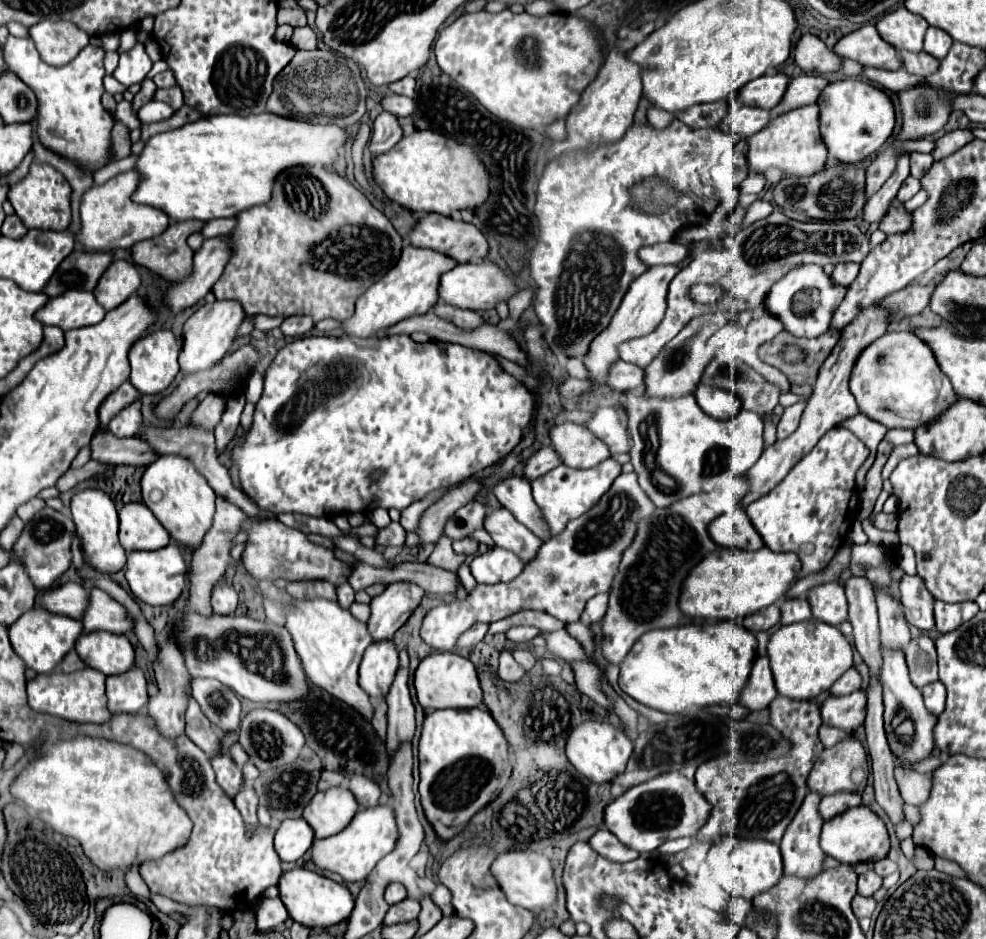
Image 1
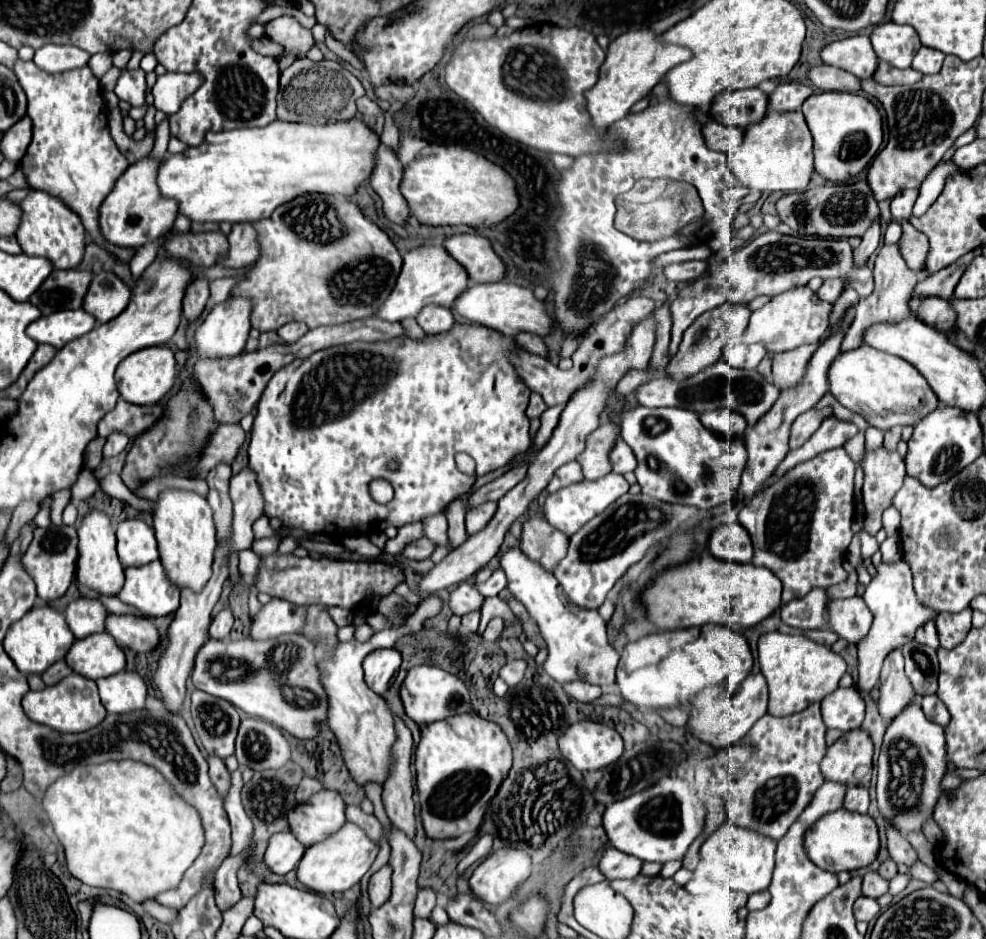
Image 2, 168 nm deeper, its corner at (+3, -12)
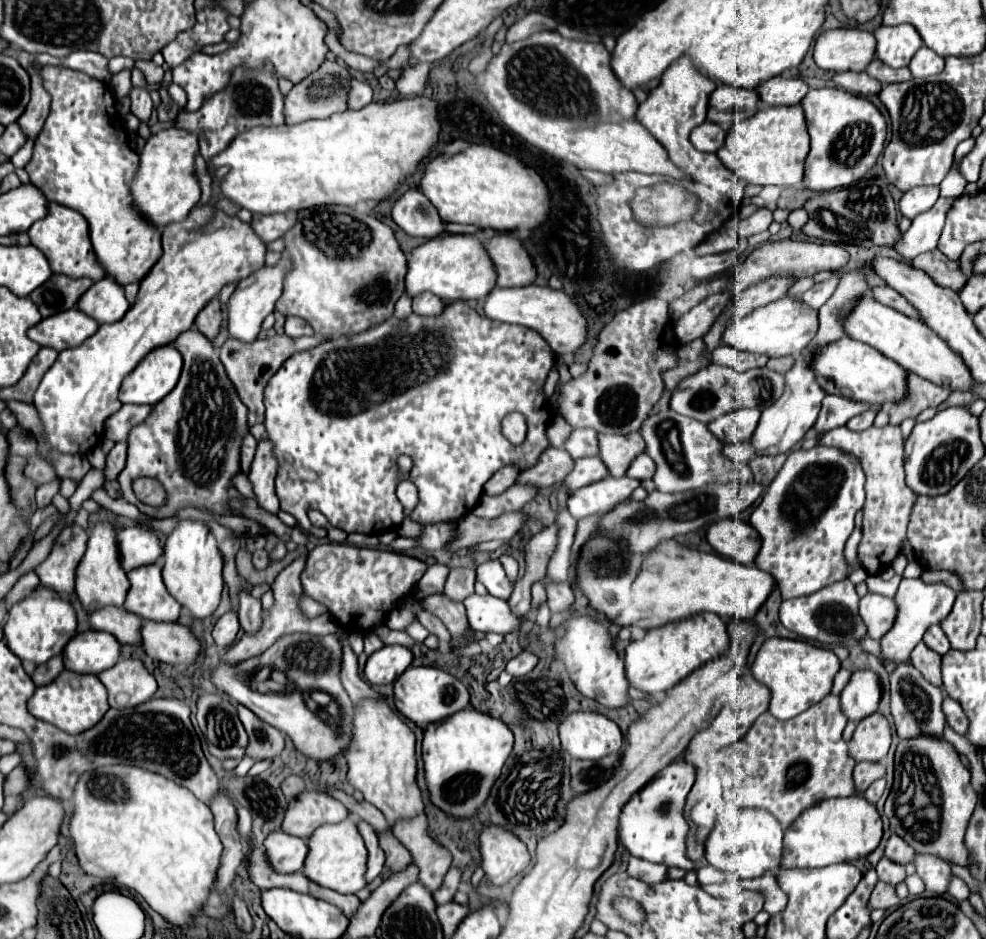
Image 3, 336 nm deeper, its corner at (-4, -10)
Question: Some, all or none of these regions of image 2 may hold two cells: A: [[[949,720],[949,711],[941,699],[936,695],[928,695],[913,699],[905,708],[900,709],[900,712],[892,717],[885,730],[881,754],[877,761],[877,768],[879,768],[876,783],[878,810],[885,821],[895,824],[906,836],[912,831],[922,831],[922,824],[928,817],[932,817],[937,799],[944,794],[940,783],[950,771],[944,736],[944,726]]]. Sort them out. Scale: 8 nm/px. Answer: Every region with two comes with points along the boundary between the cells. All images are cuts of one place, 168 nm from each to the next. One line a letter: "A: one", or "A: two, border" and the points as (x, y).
A: two, border (919, 698), (919, 705), (924, 715), (930, 721), (943, 727)

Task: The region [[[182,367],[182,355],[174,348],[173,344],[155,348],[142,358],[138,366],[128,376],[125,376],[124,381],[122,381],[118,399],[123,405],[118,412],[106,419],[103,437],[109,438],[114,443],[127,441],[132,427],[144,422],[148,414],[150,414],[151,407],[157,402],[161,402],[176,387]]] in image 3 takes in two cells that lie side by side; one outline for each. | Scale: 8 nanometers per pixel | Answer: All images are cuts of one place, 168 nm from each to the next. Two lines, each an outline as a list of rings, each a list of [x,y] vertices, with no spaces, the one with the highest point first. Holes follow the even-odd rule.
[[[173,344],[155,348],[125,376],[119,390],[119,401],[123,405],[153,407],[176,387],[182,367],[182,355]]]
[[[124,404],[104,423],[103,437],[114,443],[125,442],[132,427],[141,424],[150,414],[149,405]]]

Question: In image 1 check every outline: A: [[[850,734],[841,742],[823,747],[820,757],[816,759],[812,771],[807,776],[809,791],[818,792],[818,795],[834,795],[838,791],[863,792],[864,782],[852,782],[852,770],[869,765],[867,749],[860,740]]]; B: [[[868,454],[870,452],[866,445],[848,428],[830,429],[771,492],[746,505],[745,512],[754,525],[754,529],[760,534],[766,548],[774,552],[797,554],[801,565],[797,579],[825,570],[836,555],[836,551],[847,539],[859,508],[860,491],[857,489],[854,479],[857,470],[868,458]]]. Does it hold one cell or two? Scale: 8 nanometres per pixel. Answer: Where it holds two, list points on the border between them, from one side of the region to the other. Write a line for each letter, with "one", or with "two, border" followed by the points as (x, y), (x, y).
A: one
B: one

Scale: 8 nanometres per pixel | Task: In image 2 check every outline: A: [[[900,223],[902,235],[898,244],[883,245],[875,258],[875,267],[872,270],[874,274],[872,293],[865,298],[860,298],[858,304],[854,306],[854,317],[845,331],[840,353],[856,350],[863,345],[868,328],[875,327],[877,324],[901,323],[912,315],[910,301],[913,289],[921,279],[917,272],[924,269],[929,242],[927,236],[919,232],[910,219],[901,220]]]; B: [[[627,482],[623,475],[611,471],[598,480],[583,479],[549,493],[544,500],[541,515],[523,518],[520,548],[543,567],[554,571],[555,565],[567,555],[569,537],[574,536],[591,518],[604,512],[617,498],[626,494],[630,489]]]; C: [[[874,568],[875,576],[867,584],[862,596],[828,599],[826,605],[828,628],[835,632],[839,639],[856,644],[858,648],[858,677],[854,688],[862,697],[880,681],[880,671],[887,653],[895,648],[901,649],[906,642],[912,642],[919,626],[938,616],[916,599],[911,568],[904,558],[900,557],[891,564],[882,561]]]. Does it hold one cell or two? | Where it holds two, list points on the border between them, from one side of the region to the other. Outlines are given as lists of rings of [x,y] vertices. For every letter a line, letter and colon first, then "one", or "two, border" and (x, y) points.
A: two, border (898, 244), (898, 251), (902, 260), (916, 272)
B: two, border (541, 515), (554, 525), (568, 537)
C: two, border (862, 596), (861, 599), (871, 614), (871, 623), (867, 633), (856, 645)

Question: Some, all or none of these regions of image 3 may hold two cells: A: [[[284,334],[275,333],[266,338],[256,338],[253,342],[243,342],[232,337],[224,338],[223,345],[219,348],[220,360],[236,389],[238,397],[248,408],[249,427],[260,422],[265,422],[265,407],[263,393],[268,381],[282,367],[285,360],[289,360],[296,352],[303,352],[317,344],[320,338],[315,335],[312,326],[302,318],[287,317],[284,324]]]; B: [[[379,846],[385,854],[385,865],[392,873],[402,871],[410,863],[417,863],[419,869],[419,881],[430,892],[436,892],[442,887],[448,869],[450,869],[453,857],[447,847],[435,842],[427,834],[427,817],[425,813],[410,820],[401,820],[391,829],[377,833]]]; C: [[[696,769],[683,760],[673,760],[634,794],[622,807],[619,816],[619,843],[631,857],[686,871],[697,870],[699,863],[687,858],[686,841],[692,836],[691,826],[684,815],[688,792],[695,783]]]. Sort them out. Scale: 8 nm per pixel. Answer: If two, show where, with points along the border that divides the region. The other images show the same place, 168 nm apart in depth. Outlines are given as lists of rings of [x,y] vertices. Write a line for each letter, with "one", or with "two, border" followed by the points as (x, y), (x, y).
A: two, border (284, 333), (292, 337), (301, 335), (315, 336)
B: two, border (391, 828), (393, 835), (409, 852), (412, 862)
C: one

